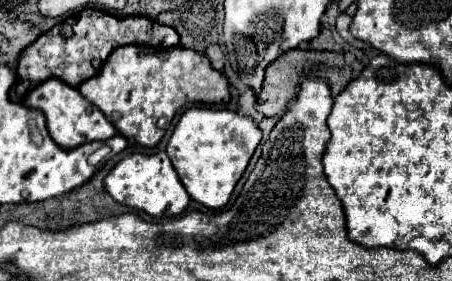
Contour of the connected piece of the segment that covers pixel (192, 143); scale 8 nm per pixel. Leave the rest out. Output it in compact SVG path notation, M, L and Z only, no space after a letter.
M189 108L183 112L171 134L167 154L193 200L205 204L207 208L223 208L259 142L261 130L249 116L241 116L231 110Z

